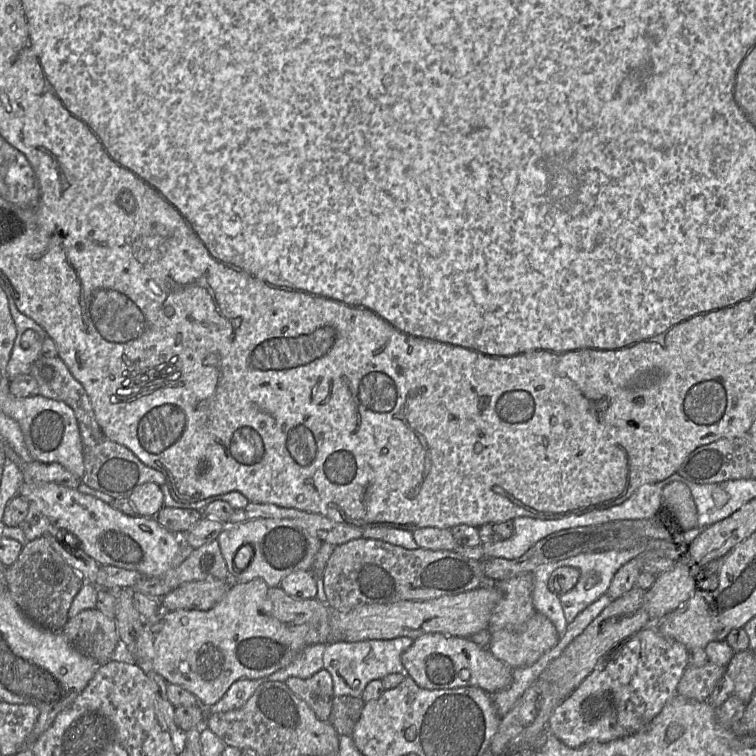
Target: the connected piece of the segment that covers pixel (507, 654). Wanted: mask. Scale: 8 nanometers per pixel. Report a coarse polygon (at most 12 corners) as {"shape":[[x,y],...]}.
{"shape":[[536,611],[521,629],[491,632],[487,648],[514,669],[557,645]]}

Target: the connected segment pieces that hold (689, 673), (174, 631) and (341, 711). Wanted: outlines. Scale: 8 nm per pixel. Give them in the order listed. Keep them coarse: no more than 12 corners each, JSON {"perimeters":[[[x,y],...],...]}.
{"perimeters":[[[686,667],[676,696],[705,702],[726,667]],[[260,578],[163,611],[138,657],[211,707],[308,646]],[[334,696],[327,722],[351,736],[364,705],[362,697]]]}

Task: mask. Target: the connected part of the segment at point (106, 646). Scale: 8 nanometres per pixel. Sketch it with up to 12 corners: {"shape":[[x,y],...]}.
{"shape":[[97,608],[69,618],[61,631],[100,664],[120,640],[116,619]]}

